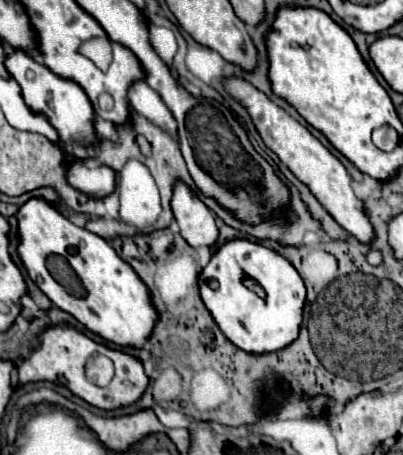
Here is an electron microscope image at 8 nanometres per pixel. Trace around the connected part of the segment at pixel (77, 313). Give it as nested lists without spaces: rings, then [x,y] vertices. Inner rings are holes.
[[[30,198],[24,202],[18,212],[18,256],[28,270],[28,276],[36,282],[36,286],[62,310],[70,312],[76,320],[80,320],[90,332],[102,336],[108,342],[118,346],[136,346],[142,348],[144,340],[152,334],[154,324],[158,320],[158,312],[150,302],[150,294],[146,284],[138,278],[138,274],[114,252],[110,242],[88,232],[86,228],[74,226],[66,216],[62,216],[50,202],[44,198]],[[50,254],[64,256],[80,282],[86,288],[84,298],[72,298],[66,288],[62,288],[46,268],[46,258]]]

